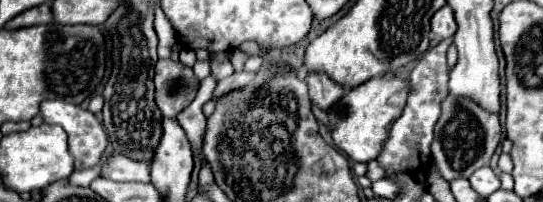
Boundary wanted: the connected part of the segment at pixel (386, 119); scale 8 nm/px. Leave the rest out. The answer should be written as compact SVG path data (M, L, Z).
M397 75L373 77L363 85L359 85L357 89L347 91L343 99L337 101L329 111L331 135L335 145L343 153L347 153L347 157L353 161L367 163L371 159L377 159L377 155L385 145L385 139L389 137L389 127L401 117L401 111L407 103L407 95L409 95L409 81Z

